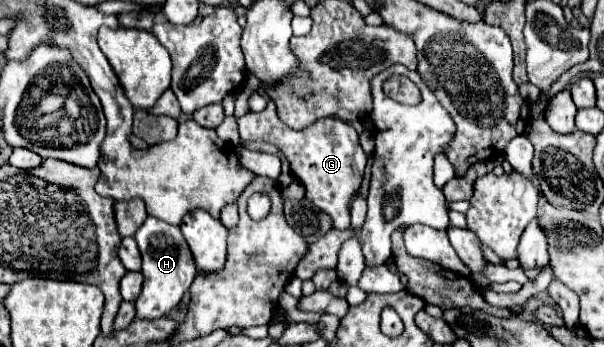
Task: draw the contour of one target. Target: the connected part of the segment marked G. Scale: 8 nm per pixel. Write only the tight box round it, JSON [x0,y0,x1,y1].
[237,100,367,230]

